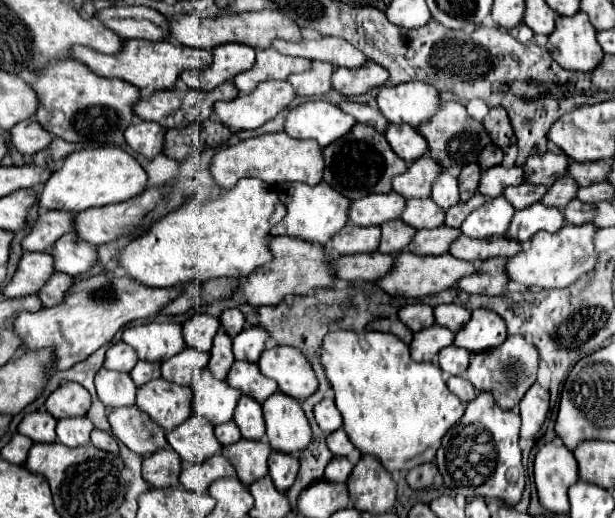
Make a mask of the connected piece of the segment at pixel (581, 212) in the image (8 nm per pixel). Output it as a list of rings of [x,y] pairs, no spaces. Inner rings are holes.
[[[573,199],[565,209],[563,209],[565,221],[567,223],[589,223],[593,219],[593,207],[583,205],[581,201]]]

